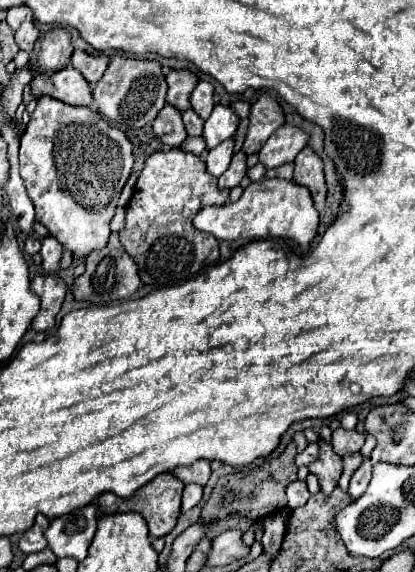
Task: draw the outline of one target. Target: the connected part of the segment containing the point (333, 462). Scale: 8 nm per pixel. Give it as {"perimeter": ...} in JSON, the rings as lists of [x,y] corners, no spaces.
{"perimeter":[[[320,440],[318,444],[320,444],[320,458],[316,462],[312,462],[308,468],[318,478],[320,490],[326,496],[330,496],[332,490],[338,486],[338,480],[342,474],[342,458],[336,456],[332,446],[326,444],[324,440]]]}

